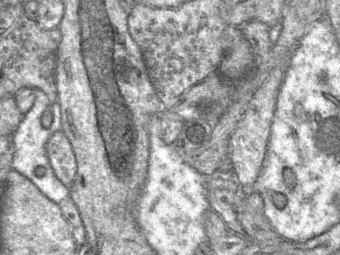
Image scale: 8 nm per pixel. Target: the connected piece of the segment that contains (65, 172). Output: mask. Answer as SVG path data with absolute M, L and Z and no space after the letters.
M63 130L53 133L46 143L46 153L56 177L70 187L77 172L71 143Z

